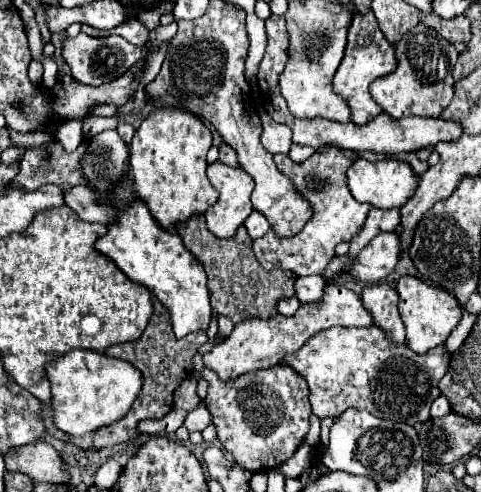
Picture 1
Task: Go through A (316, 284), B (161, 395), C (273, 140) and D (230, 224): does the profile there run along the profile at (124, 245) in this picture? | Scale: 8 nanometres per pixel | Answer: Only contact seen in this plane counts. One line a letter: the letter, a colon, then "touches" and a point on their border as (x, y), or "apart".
A: touches (201, 266)
B: touches (171, 323)
C: apart
D: apart

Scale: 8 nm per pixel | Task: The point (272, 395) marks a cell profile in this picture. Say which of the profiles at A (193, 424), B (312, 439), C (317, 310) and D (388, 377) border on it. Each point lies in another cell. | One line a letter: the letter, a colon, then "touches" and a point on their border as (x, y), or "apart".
A: touches (209, 412)
B: touches (309, 426)
C: touches (242, 374)
D: touches (305, 382)

